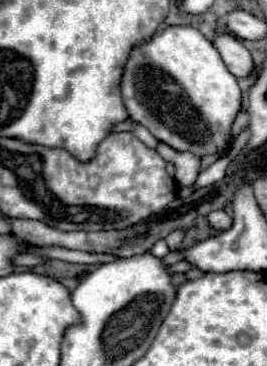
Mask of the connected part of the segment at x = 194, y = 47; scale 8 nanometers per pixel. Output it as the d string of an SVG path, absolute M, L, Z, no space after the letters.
M165 25L149 41L131 49L121 77L121 97L133 121L145 125L159 141L173 149L191 151L197 157L205 157L227 147L229 127L241 111L241 89L237 79L229 69L225 69L217 49L197 29L183 25Z

